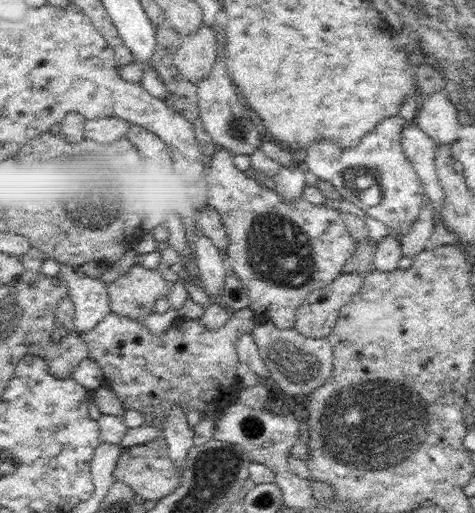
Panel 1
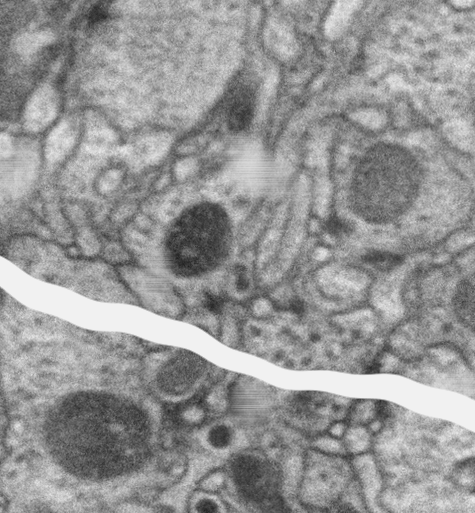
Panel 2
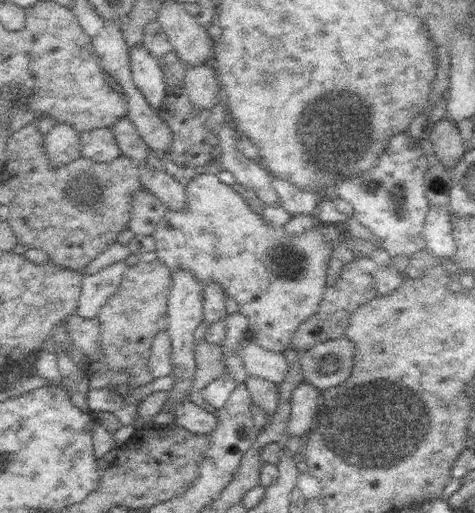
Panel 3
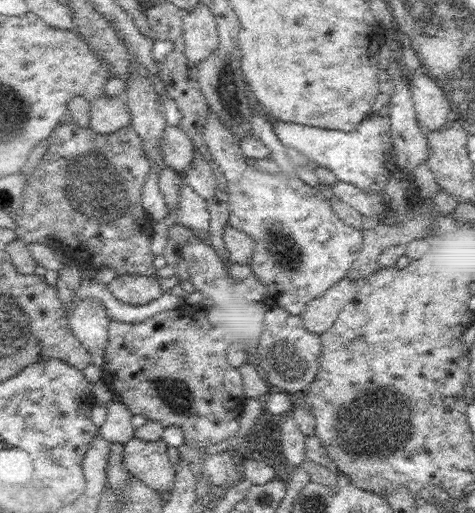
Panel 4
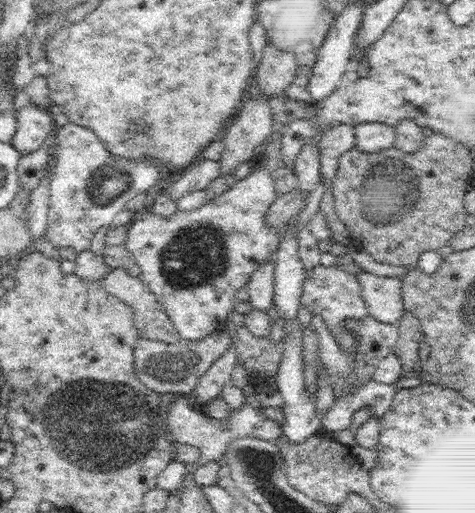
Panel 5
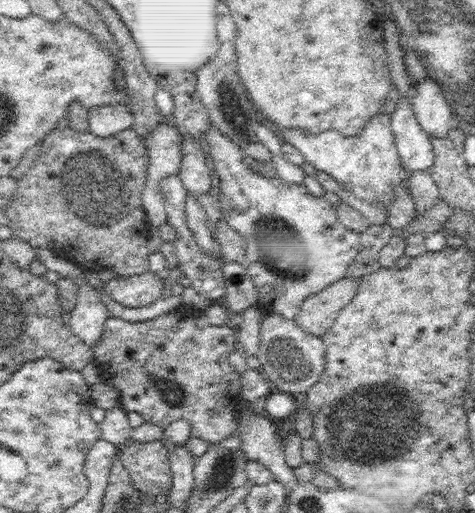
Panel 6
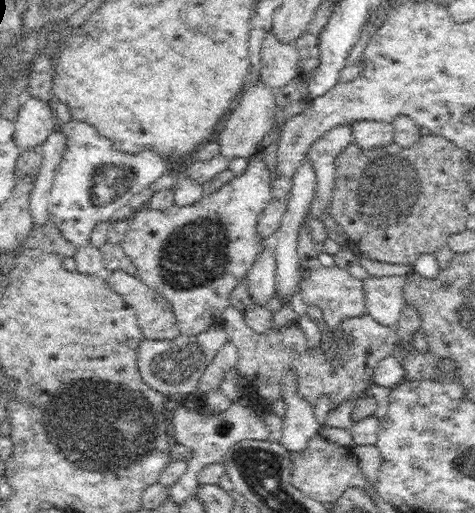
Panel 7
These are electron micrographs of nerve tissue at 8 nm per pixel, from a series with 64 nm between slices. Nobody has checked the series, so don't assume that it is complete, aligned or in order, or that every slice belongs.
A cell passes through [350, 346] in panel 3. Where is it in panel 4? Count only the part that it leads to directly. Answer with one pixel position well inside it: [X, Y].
[289, 354]

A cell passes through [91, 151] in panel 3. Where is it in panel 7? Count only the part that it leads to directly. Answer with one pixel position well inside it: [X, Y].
[366, 134]

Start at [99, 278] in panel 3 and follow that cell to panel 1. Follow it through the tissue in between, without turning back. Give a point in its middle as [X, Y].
[91, 298]

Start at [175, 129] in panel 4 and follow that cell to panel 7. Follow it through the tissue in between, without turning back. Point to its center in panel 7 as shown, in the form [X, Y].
[322, 154]

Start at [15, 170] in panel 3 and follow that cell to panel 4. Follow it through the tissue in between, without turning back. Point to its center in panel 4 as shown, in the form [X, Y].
[87, 190]

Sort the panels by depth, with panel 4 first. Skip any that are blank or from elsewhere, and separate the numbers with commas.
4, 6, 2, 1, 7, 5, 3

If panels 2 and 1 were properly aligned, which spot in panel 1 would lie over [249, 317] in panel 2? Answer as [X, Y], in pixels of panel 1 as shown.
[228, 326]

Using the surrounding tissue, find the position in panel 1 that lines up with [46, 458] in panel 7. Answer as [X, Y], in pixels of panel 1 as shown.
[428, 458]

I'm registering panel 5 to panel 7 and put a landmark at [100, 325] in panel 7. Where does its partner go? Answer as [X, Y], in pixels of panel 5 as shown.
[100, 325]

